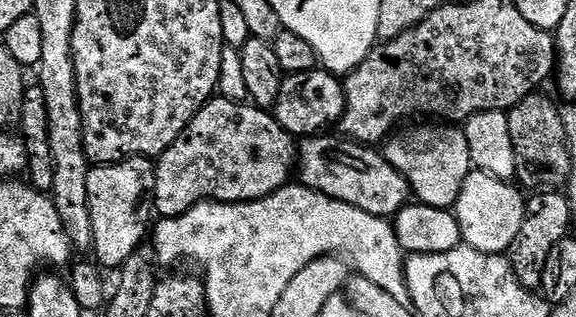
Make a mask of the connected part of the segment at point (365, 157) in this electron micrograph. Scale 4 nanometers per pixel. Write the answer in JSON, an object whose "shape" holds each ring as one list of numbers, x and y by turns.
{"shape":[[308,136,298,146,298,182,314,192,330,196,342,204,362,208,370,216,391,219,410,201,408,182,379,149,364,146,343,136]]}

